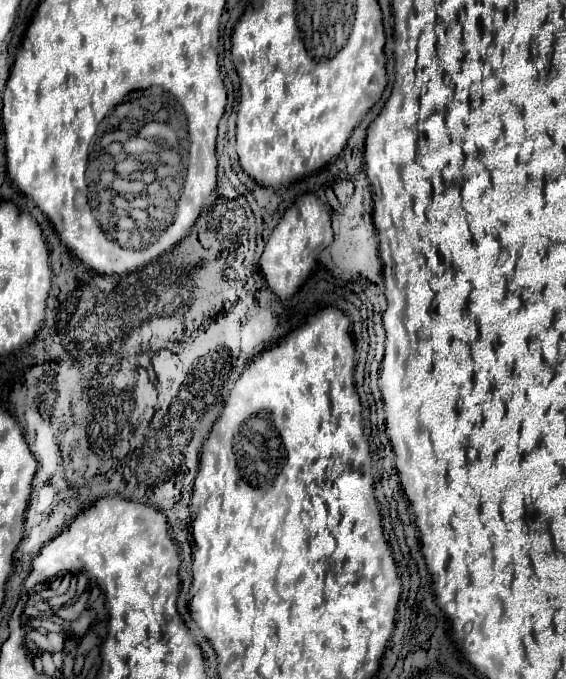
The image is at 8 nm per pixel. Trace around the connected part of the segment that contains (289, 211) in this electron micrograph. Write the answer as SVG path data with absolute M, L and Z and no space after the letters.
M314 194L298 196L290 208L286 208L282 220L270 234L264 254L260 256L260 270L280 300L288 300L300 284L308 278L310 270L316 264L316 254L322 252L332 244L332 228L330 228L330 214L326 206Z

